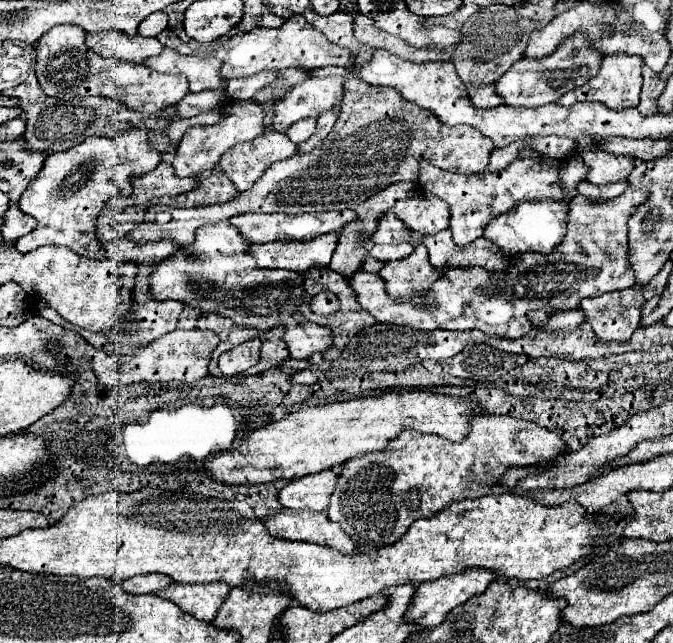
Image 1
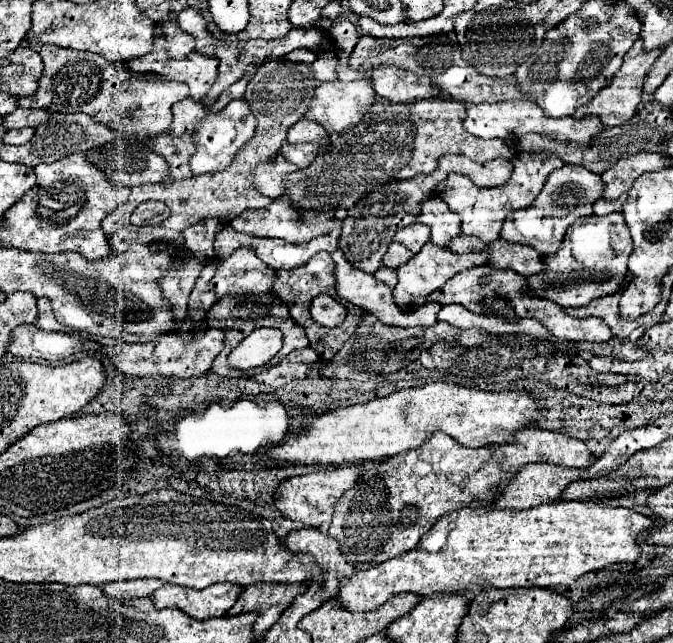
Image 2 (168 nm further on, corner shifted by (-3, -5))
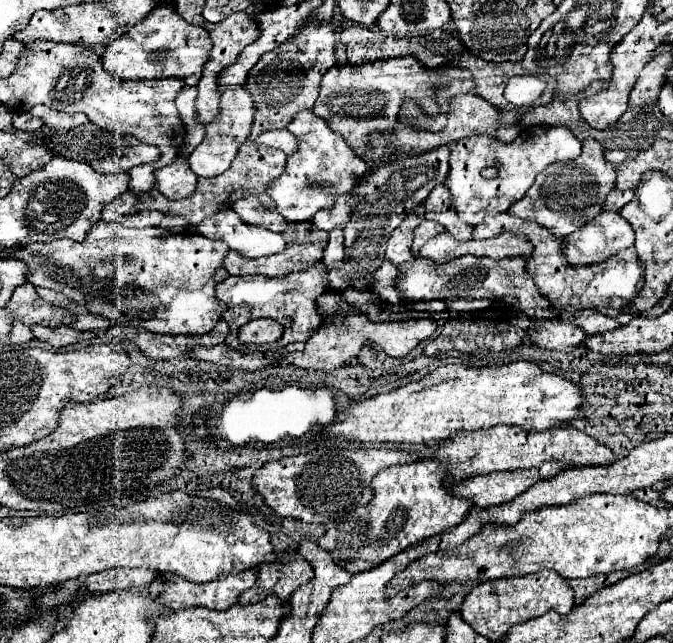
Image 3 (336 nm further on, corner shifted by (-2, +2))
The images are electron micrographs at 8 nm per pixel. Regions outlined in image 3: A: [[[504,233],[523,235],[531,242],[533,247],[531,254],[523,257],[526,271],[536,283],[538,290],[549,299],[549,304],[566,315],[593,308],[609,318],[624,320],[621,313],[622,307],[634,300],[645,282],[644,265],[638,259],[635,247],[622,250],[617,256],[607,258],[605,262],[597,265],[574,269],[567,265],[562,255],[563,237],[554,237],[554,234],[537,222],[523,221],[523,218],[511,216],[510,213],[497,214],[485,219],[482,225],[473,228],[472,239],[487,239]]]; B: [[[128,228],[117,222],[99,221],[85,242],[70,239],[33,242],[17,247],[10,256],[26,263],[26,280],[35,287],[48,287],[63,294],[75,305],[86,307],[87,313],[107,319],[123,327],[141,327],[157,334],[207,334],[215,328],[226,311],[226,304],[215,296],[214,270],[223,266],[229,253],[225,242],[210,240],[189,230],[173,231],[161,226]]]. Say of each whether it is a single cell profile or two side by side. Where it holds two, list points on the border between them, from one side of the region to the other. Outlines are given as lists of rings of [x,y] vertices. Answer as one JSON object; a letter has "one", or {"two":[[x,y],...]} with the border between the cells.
{"A":"one","B":"one"}

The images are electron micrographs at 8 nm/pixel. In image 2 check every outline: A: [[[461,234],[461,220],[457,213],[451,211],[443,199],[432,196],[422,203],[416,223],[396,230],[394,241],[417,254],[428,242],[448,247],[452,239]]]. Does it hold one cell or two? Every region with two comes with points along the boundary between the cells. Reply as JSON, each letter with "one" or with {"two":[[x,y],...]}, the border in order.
{"A":{"two":[[416,222],[423,223],[430,229],[430,241]]}}

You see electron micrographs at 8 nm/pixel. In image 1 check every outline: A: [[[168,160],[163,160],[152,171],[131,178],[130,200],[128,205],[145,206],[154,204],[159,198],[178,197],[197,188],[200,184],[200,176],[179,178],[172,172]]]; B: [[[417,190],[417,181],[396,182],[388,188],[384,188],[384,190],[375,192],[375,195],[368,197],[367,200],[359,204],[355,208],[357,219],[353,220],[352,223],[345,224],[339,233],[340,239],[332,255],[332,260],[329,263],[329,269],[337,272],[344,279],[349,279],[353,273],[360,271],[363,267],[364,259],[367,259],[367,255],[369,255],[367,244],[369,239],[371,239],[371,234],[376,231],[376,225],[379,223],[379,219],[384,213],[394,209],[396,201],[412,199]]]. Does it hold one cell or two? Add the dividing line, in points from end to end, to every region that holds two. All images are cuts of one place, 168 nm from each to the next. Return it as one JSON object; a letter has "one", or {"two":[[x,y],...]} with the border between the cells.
{"A":"one","B":"one"}

